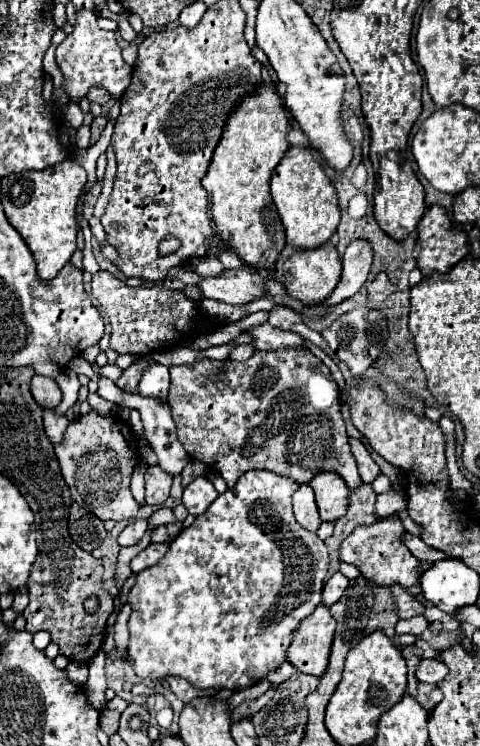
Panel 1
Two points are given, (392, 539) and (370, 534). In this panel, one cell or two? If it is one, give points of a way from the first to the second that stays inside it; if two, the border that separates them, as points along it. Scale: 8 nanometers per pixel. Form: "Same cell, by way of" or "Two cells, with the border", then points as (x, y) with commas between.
Same cell, by way of (373, 531)

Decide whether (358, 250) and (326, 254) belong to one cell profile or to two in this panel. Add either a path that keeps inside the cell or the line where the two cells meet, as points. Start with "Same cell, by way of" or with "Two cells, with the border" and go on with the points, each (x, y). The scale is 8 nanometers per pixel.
Two cells, with the border (307, 309), (324, 304), (328, 296), (333, 293), (335, 287), (339, 284), (342, 273), (341, 255)

